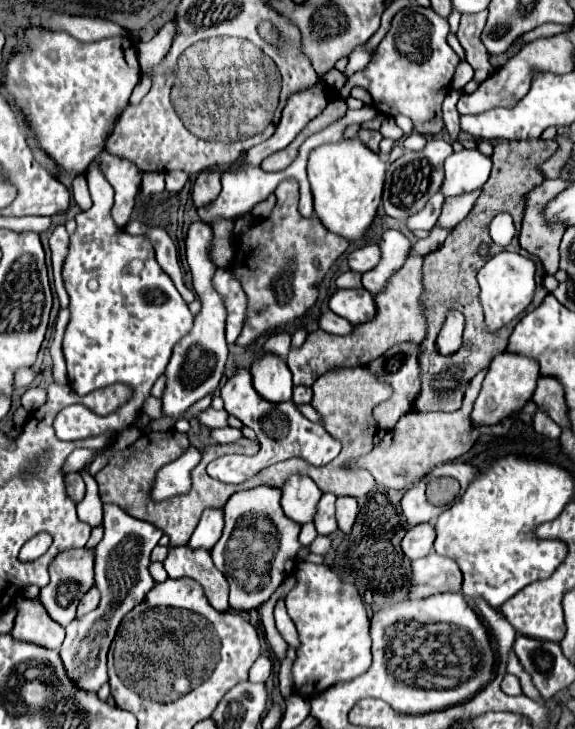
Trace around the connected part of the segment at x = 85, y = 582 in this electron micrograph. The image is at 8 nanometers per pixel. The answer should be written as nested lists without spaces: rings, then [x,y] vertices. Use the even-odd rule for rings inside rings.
[[[89,548],[63,550],[51,562],[51,582],[49,582],[49,586],[41,588],[41,592],[39,592],[37,586],[27,586],[27,588],[23,588],[23,592],[25,592],[27,598],[37,598],[37,594],[39,594],[39,600],[45,606],[47,614],[55,622],[59,622],[61,626],[67,626],[75,618],[75,608],[77,608],[79,600],[95,584],[95,580],[93,580],[93,564],[95,564],[95,552],[89,550]]]

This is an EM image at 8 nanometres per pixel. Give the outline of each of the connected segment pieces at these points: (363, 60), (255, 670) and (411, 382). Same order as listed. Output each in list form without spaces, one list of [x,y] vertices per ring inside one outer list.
[[[363,44],[363,46],[359,46],[359,48],[355,48],[355,52],[351,52],[351,56],[349,56],[349,64],[347,64],[345,74],[347,74],[347,76],[351,76],[353,72],[361,70],[361,68],[371,60],[371,56],[373,56],[373,54],[365,50],[365,44]]]
[[[261,654],[255,664],[249,670],[249,680],[251,682],[265,682],[271,674],[271,658],[267,654]]]
[[[401,342],[401,344],[397,344],[397,346],[389,348],[383,356],[379,356],[377,360],[373,360],[373,362],[369,364],[369,368],[375,372],[375,376],[377,376],[379,380],[389,382],[389,384],[393,386],[393,396],[391,396],[389,400],[381,402],[379,406],[375,406],[375,410],[373,410],[373,418],[375,418],[377,426],[383,428],[383,430],[391,430],[403,414],[407,414],[407,412],[413,410],[413,404],[415,404],[415,400],[417,400],[417,396],[419,396],[419,392],[421,392],[419,352],[421,352],[421,350],[419,350],[419,344]]]

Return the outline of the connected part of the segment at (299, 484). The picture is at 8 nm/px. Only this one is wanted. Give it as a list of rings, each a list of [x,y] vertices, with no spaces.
[[[291,476],[281,490],[281,508],[285,516],[297,524],[313,522],[317,514],[317,502],[321,498],[321,490],[317,488],[317,484],[307,476]]]

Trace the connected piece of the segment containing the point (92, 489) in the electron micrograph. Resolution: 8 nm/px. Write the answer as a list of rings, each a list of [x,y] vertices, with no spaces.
[[[85,470],[81,472],[83,480],[85,480],[85,486],[87,486],[87,492],[85,492],[85,498],[77,504],[77,516],[79,520],[87,522],[89,526],[99,526],[101,520],[103,520],[103,502],[99,498],[99,490],[97,490],[97,482],[93,476],[89,476]]]

